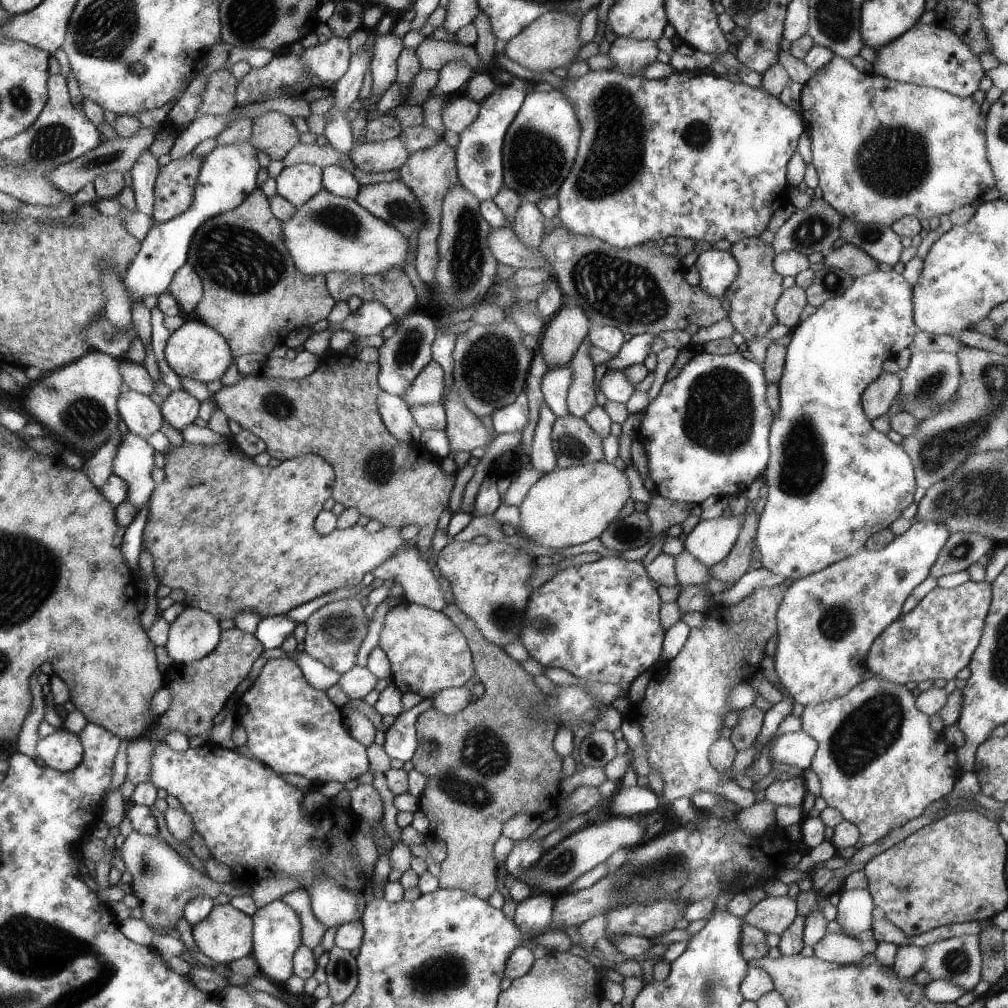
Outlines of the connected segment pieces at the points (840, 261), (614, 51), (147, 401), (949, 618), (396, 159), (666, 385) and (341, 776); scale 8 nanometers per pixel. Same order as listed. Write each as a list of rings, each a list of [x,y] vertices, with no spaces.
[[[844,243],[840,248],[827,252],[823,262],[825,267],[844,270],[853,279],[879,269],[879,263],[874,258],[851,243]]]
[[[620,36],[614,40],[609,52],[610,60],[614,62],[612,70],[622,76],[643,76],[646,66],[656,62],[658,52],[657,42]]]
[[[132,390],[124,392],[119,401],[119,412],[123,417],[125,431],[133,434],[148,438],[162,428],[161,408],[148,395]]]
[[[969,580],[952,589],[936,586],[876,638],[867,657],[867,670],[896,685],[954,680],[962,669],[970,666],[983,639],[992,597],[991,584],[987,581]]]
[[[398,138],[373,142],[366,140],[351,150],[349,158],[354,166],[372,174],[400,169],[410,158],[410,152]]]
[[[703,350],[682,368],[674,380],[668,380],[668,382],[664,381],[662,383],[659,394],[650,401],[645,408],[645,416],[637,431],[637,438],[642,443],[646,451],[646,456],[648,457],[649,477],[654,481],[659,494],[663,498],[694,505],[701,505],[702,502],[707,501],[707,499],[712,496],[731,498],[732,496],[743,494],[754,480],[766,473],[766,464],[769,464],[768,430],[771,430],[770,424],[773,424],[772,416],[770,416],[771,407],[768,406],[767,402],[767,386],[766,372],[763,370],[761,364],[758,364],[755,360],[746,360],[746,358],[738,352],[725,356],[717,356],[707,354]]]
[[[281,657],[268,660],[258,678],[241,695],[242,706],[236,712],[238,724],[247,733],[246,747],[252,755],[260,758],[264,765],[272,768],[280,775],[296,774],[306,777],[314,787],[320,787],[329,782],[345,785],[360,774],[368,772],[368,756],[364,744],[360,744],[348,736],[348,730],[342,724],[340,708],[330,704],[324,690],[316,690],[308,684],[295,658]]]

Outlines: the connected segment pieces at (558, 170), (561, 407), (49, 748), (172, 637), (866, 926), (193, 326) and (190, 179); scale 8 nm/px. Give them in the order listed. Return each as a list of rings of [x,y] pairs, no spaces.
[[[531,89],[504,138],[504,185],[530,203],[556,197],[575,165],[581,134],[576,106],[562,90],[536,92]]]
[[[568,366],[548,369],[546,374],[542,376],[540,388],[544,393],[545,402],[557,418],[560,416],[566,418],[569,415],[566,398],[572,378],[571,369]]]
[[[65,728],[43,739],[38,746],[39,757],[47,766],[63,772],[75,770],[84,761],[86,752],[82,738]]]
[[[187,606],[170,624],[165,645],[175,664],[186,664],[207,656],[219,644],[219,620],[198,607]]]
[[[845,890],[839,892],[838,916],[836,921],[848,933],[856,937],[871,929],[876,907],[869,890]]]
[[[197,318],[186,320],[175,332],[170,334],[165,349],[166,361],[181,378],[190,378],[204,385],[223,377],[228,366],[234,361],[227,340],[214,328],[207,326]]]
[[[190,152],[182,158],[171,159],[166,165],[159,166],[153,189],[154,222],[173,220],[192,206],[196,176],[202,162],[204,156],[196,157]]]

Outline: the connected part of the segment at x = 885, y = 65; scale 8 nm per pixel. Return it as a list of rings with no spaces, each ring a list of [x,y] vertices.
[[[917,23],[904,35],[876,50],[873,73],[898,83],[933,87],[958,97],[972,96],[983,81],[978,56],[950,28]]]

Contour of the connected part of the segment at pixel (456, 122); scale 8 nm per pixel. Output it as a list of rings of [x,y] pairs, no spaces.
[[[455,94],[449,98],[442,110],[442,124],[445,130],[460,134],[479,116],[481,104],[468,96]]]

